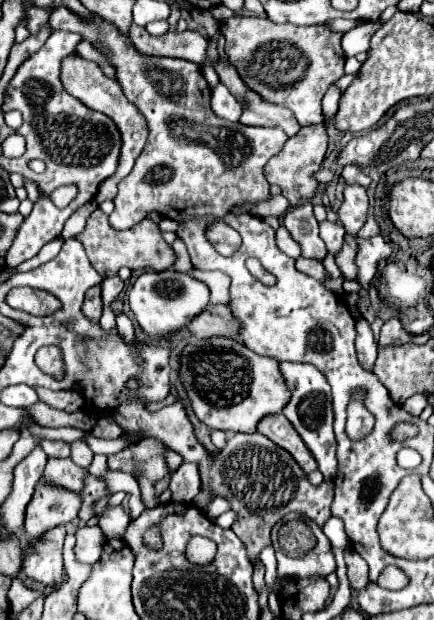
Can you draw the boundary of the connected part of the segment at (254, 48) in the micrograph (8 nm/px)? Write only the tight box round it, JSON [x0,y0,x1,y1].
[222,16,344,126]

